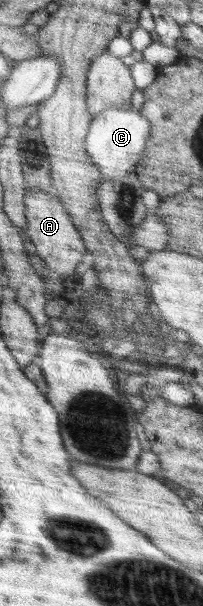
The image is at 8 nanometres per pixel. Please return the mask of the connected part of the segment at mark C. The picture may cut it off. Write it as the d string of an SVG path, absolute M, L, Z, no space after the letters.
M111 106L102 109L89 124L85 151L107 179L124 180L134 173L150 135L150 121L141 112L131 108Z

